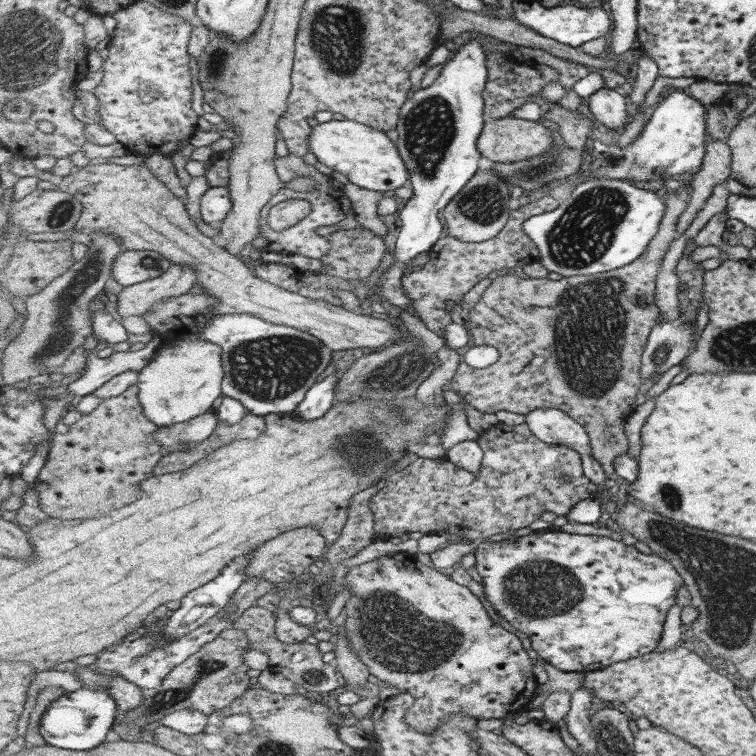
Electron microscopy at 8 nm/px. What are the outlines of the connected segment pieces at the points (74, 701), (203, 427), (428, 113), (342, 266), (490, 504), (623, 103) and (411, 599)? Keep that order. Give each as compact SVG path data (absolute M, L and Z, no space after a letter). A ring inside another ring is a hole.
M81 688L51 702L47 709L40 720L40 735L47 744L67 750L91 750L105 743L113 732L120 708L114 696L104 688Z
M211 408L207 413L195 417L194 420L175 424L175 426L169 426L169 428L159 427L159 430L153 435L161 446L170 450L177 449L180 444L176 441L199 443L207 440L213 434L218 420L217 409Z
M479 38L458 48L457 55L443 67L434 84L411 93L399 114L397 146L412 175L410 186L415 195L409 202L403 202L400 216L402 226L395 244L395 260L379 278L377 294L403 311L413 313L411 298L401 290L401 276L408 272L411 266L409 260L423 252L431 253L439 240L443 239L446 226L441 222L439 212L446 209L451 200L470 185L479 171L482 154L478 141L488 119L483 94L489 82L485 48Z
M359 226L355 230L337 230L328 236L332 250L321 258L323 273L347 280L370 278L381 266L387 246L382 238Z
M498 422L496 426L491 426L480 433L479 442L485 447L485 459L477 474L461 468L448 458L423 457L417 458L401 471L391 472L389 478L379 486L379 491L370 500L378 537L399 538L411 532L429 533L447 530L454 538L479 542L495 534L505 534L524 526L527 528L533 522L541 520L545 512L567 517L577 502L587 498L591 500L598 498L595 482L584 473L582 455L574 448L546 443L535 436L527 423L511 426ZM565 475L571 480L563 482L561 476Z
M607 86L589 97L590 112L607 128L625 128L629 124L629 104L625 94L619 94Z
M394 552L392 554L382 555L372 561L351 567L343 578L342 588L350 591L349 600L346 601L341 617L344 621L340 621L347 631L347 639L352 644L352 648L356 654L363 660L363 663L370 669L370 674L381 680L383 684L391 684L399 688L402 693L411 694L416 698L414 706L408 710L406 716L406 724L413 730L431 736L433 732L446 724L454 715L462 715L477 720L501 719L509 720L511 716L515 716L523 712L527 704L533 700L539 693L539 682L535 678L533 672L533 660L527 654L527 650L523 648L523 642L517 634L505 630L503 626L493 622L491 614L487 612L485 604L479 600L479 596L475 596L471 592L470 587L455 582L450 575L439 572L436 567L429 567L421 564L416 556L406 552Z

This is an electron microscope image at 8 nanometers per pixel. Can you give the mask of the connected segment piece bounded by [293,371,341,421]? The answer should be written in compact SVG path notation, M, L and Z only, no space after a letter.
M339 373L327 375L322 381L315 383L309 391L305 400L299 404L293 412L299 419L315 420L323 417L329 412L333 401L336 401L335 388L339 384Z

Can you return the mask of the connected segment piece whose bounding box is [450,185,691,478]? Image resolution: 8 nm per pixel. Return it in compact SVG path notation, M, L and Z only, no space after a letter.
M685 185L679 188L677 191L669 191L669 195L666 198L666 204L668 207L668 214L666 218L661 222L662 230L660 234L651 242L650 248L643 253L641 258L637 261L631 263L630 265L610 270L607 273L599 273L593 275L579 275L570 276L559 279L551 280L551 278L519 278L512 274L512 272L498 273L493 277L493 282L486 288L486 290L481 295L479 303L470 312L470 321L468 323L473 342L479 345L491 345L499 349L500 359L488 366L487 368L475 368L470 366L464 360L461 360L459 368L453 380L450 382L450 387L457 393L463 400L465 400L470 406L481 412L491 412L495 414L496 412L507 410L509 412L514 412L517 414L529 414L533 410L539 408L551 408L553 406L566 411L570 414L577 422L582 423L583 426L587 426L587 432L593 439L591 442L591 448L593 448L593 456L601 462L601 466L609 477L616 478L616 472L614 467L614 460L617 457L623 457L627 455L629 450L629 438L627 438L627 432L625 432L625 424L627 424L627 418L629 414L633 414L635 410L635 405L633 404L634 399L637 398L639 394L639 388L643 383L643 378L641 378L641 367L642 356L647 348L648 341L650 340L650 334L654 330L654 326L659 324L657 318L661 314L661 310L657 308L655 304L655 294L657 294L657 274L659 274L659 269L661 264L663 264L663 256L667 254L671 242L675 240L677 236L677 223L681 220L681 216L685 215L685 211L689 206L690 198L689 194L686 194L687 188Z

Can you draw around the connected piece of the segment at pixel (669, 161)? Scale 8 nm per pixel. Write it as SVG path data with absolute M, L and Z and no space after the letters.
M675 91L652 108L643 131L624 148L595 141L593 159L585 160L583 177L630 180L637 183L667 178L693 179L702 172L707 156L705 116L708 116L708 109L701 100Z

